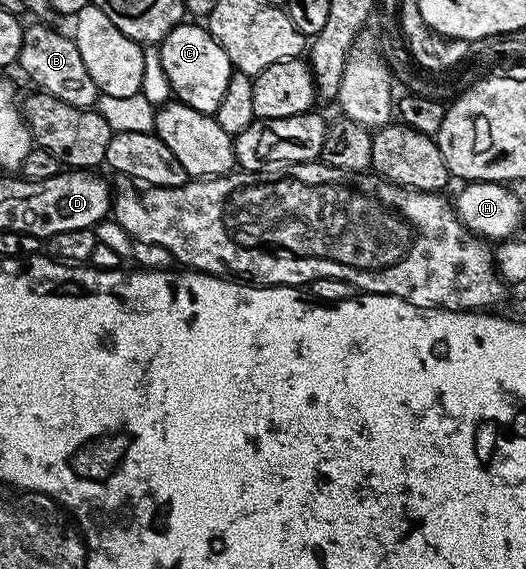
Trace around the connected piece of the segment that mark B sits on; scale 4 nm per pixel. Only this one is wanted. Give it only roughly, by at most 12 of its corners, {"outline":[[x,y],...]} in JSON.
{"outline":[[25,28],[16,62],[40,91],[94,107],[95,82],[72,35]]}

